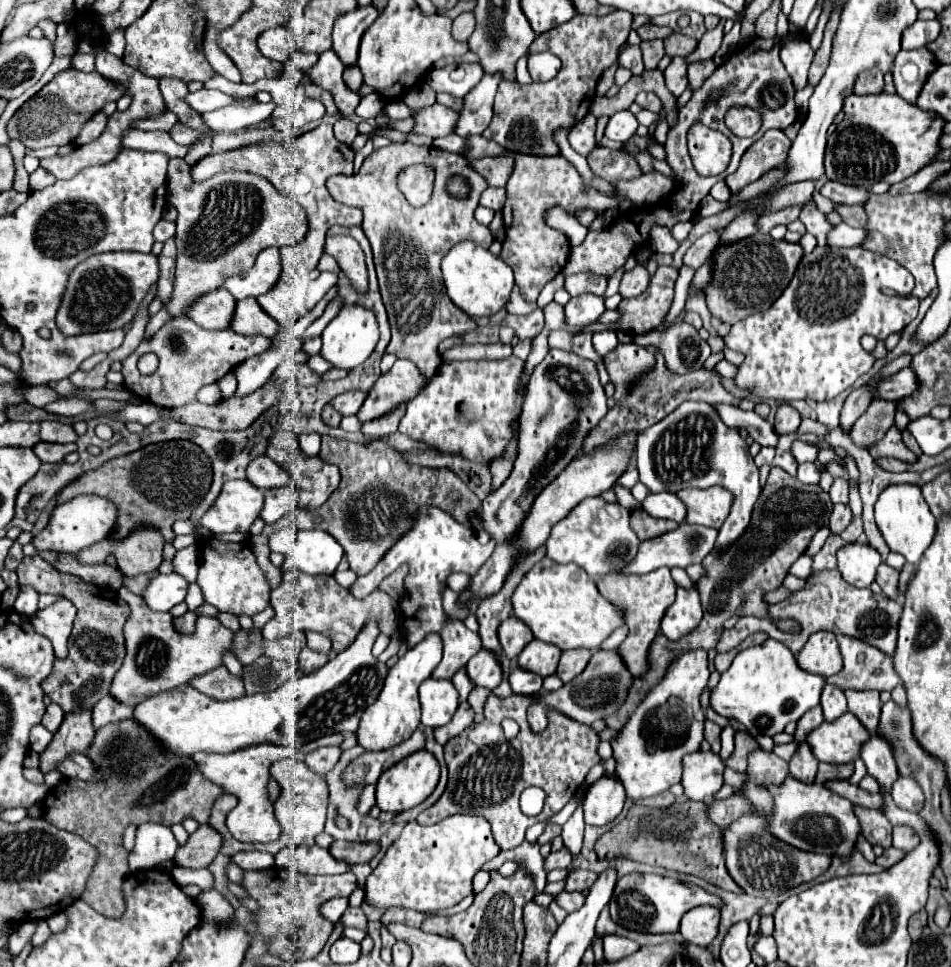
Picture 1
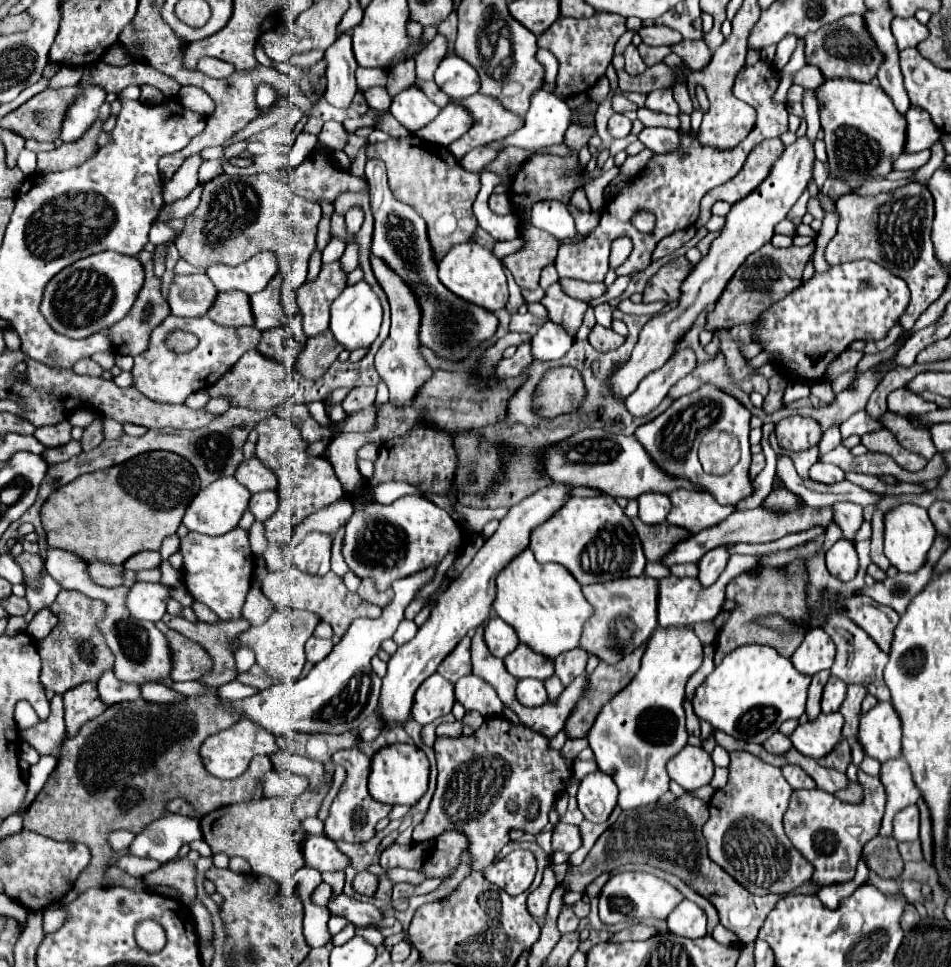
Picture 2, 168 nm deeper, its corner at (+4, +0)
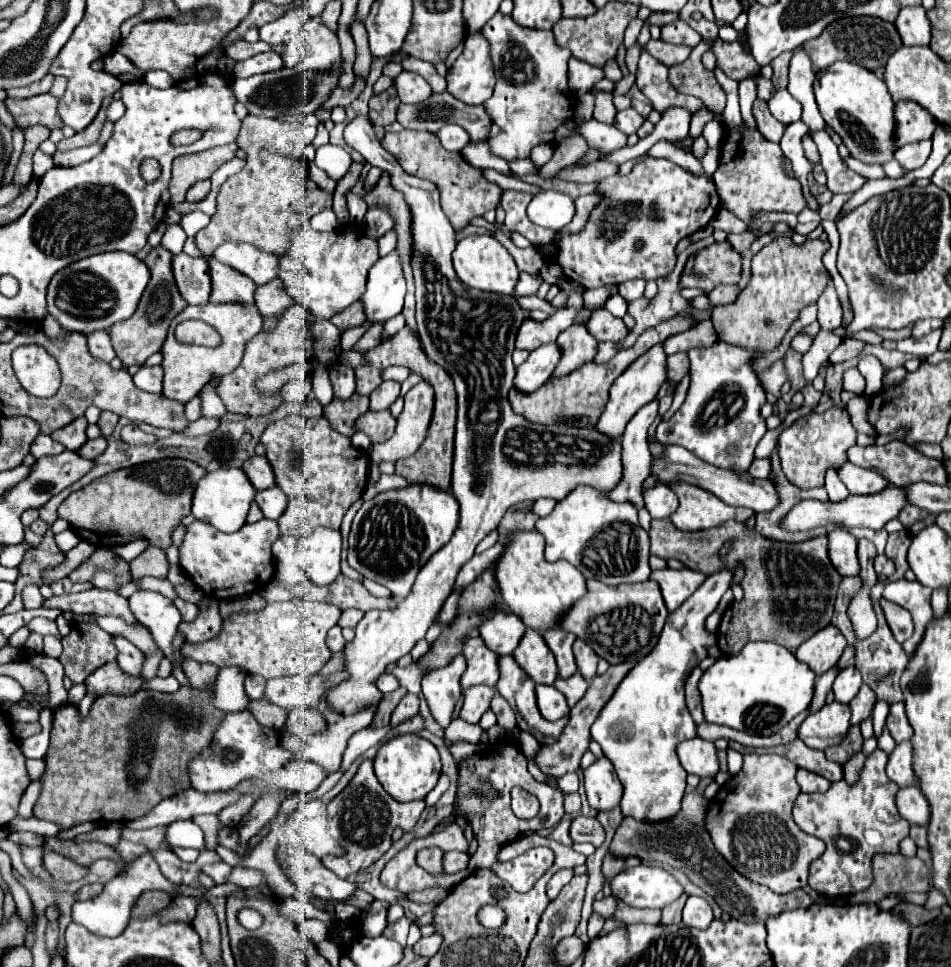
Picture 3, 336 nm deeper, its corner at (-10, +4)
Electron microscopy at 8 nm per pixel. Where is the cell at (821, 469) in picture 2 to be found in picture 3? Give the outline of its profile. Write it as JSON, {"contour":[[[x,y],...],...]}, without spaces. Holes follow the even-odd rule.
{"contour":[[[846,463],[838,471],[838,475],[840,475],[840,481],[848,487],[852,495],[872,495],[888,487],[888,481],[880,473],[864,471],[862,467],[856,467],[852,463]]]}

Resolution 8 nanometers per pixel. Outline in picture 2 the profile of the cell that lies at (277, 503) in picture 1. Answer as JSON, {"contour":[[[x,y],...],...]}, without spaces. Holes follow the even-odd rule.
{"contour":[[[262,491],[254,493],[250,499],[250,511],[254,513],[256,521],[266,521],[278,509],[278,493],[276,491]]]}

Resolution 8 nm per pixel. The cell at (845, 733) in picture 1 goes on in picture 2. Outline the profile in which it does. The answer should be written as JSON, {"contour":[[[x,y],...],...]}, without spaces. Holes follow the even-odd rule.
{"contour":[[[840,711],[820,715],[816,721],[800,723],[790,735],[792,745],[806,757],[822,759],[842,741],[844,717]]]}

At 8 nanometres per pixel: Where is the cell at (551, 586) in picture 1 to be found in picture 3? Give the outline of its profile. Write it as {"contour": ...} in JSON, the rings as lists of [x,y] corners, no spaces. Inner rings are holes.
{"contour":[[[536,529],[512,531],[504,541],[500,557],[496,559],[496,585],[506,607],[520,615],[526,627],[538,629],[544,635],[546,645],[556,657],[560,679],[572,677],[578,667],[574,663],[570,641],[576,637],[560,631],[558,621],[566,607],[572,607],[572,603],[576,603],[576,599],[580,599],[586,591],[586,579],[580,575],[580,571],[576,571],[576,567],[572,567],[568,561],[548,563],[544,559],[544,537]]]}

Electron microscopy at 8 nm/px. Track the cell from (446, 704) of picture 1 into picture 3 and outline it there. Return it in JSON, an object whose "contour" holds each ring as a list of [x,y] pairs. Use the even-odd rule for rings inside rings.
{"contour":[[[456,655],[448,665],[440,669],[432,669],[424,673],[422,677],[422,693],[428,701],[428,707],[434,715],[434,719],[442,725],[450,725],[450,715],[454,709],[454,703],[462,695],[460,677],[466,671],[466,659],[464,655]]]}

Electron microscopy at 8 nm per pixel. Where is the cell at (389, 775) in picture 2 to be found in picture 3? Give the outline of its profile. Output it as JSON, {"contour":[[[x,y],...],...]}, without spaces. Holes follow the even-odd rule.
{"contour":[[[396,735],[380,745],[374,757],[374,773],[380,785],[396,799],[396,801],[418,801],[424,799],[438,783],[442,773],[438,749],[420,735]]]}

